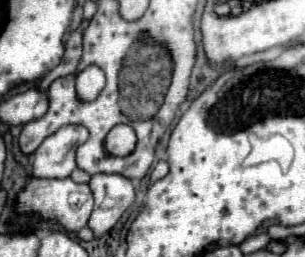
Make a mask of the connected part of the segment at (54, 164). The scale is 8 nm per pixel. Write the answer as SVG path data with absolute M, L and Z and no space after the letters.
M62 126L52 136L48 136L32 154L32 176L68 178L76 168L74 152L86 140L88 130L84 126Z

